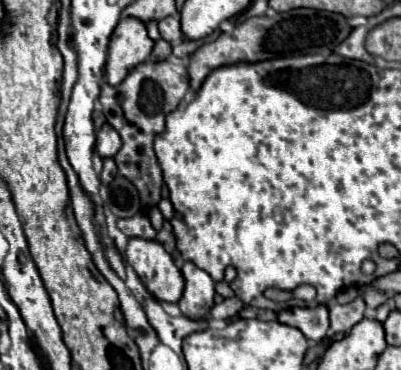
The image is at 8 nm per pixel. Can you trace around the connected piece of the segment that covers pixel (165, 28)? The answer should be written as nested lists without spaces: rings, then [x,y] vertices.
[[[165,17],[159,21],[159,33],[165,41],[169,43],[179,43],[183,41],[183,31],[181,31],[181,23],[177,17]]]

